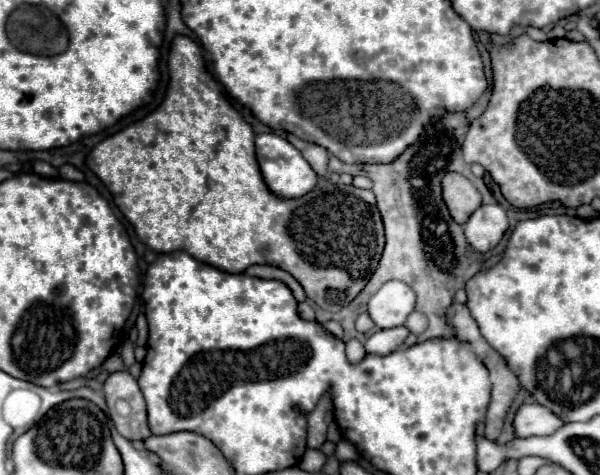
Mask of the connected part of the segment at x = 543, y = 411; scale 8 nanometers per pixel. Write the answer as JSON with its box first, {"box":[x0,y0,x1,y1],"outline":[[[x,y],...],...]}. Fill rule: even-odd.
{"box":[512,404,562,438],"outline":[[[522,404],[516,410],[512,426],[516,438],[528,438],[528,436],[550,436],[562,426],[562,422],[556,414],[552,414],[548,408],[540,404]]]}

